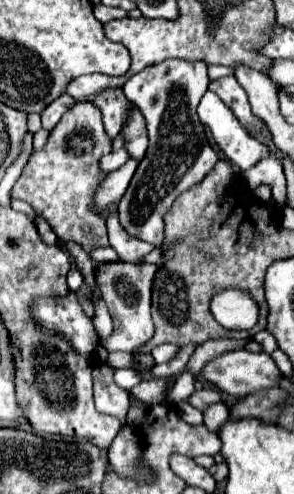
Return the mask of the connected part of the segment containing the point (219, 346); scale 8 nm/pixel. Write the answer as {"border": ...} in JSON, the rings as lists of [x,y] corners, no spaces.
{"border":[[[213,338],[213,340],[207,340],[203,344],[197,346],[195,354],[191,356],[191,362],[187,364],[187,370],[193,372],[193,376],[199,376],[199,370],[203,364],[207,364],[211,358],[215,358],[215,354],[223,354],[227,350],[233,350],[233,348],[243,348],[245,344],[249,342],[249,338],[243,338],[243,340],[235,340],[235,338]]]}

